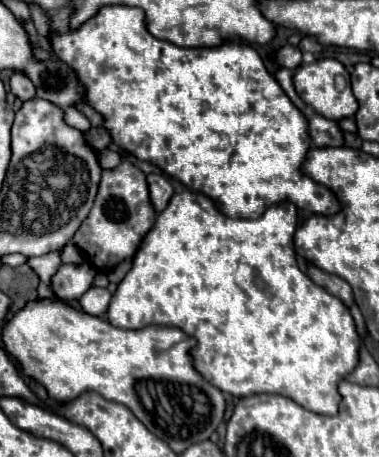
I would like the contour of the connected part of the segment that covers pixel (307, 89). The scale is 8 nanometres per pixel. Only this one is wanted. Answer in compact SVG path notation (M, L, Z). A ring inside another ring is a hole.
M318 59L312 65L300 65L296 69L294 85L296 85L296 93L300 95L300 99L304 103L308 103L318 115L322 115L326 119L332 119L332 121L342 121L342 119L354 117L356 111L358 111L358 101L352 93L348 77L350 77L350 73L346 71L346 67L340 61L336 61L336 59ZM336 79L338 79L338 87L336 87Z

